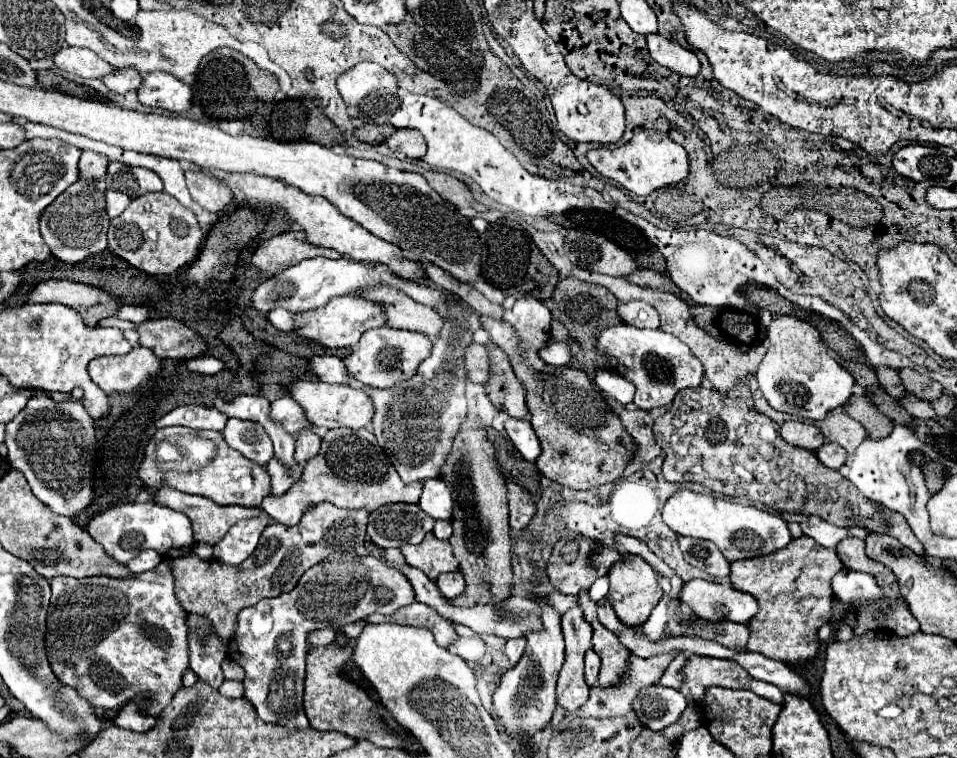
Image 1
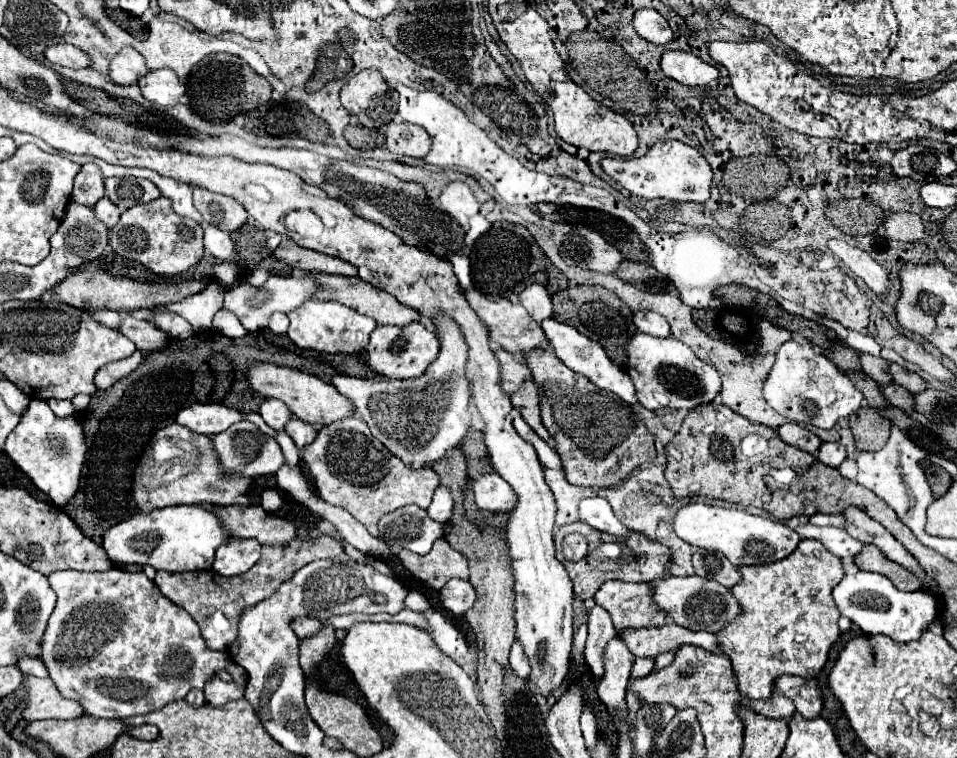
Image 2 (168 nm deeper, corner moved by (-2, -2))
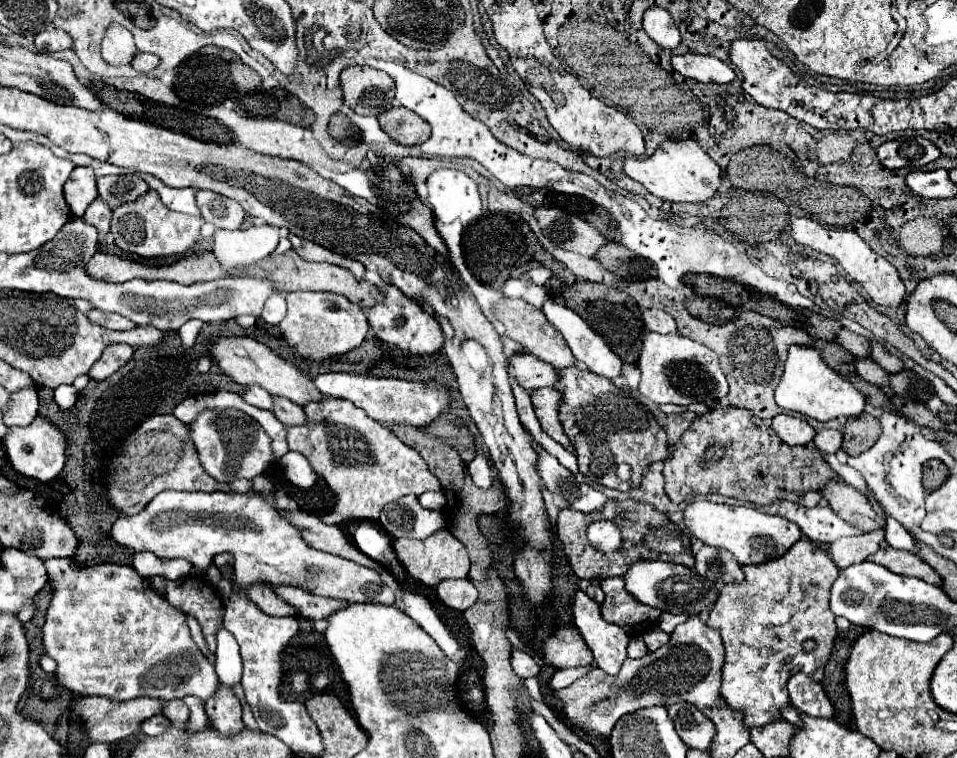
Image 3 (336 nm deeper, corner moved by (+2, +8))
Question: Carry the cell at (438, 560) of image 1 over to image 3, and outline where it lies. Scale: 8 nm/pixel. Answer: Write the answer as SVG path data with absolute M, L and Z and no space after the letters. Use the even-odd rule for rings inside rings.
M446 528L434 532L426 540L406 540L406 538L396 540L394 552L396 552L398 560L404 564L404 568L408 570L408 574L412 578L424 582L426 586L436 586L438 582L442 582L446 578L466 578L468 570L470 570L470 560L468 560L468 552L466 552L464 544L460 540L456 540Z

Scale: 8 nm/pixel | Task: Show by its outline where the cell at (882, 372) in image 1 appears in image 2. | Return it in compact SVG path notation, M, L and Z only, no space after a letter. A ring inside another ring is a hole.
M860 354L860 364L862 364L862 370L864 370L866 374L870 374L880 386L892 382L890 366L888 366L886 360L876 358L876 356L870 356L870 354Z

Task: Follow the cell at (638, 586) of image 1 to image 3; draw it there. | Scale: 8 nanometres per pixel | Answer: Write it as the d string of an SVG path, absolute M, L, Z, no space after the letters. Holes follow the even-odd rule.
M610 578L600 582L606 598L602 602L602 618L610 624L620 626L630 638L640 636L646 628L656 628L660 614L656 608L650 608L634 600L622 584L622 578Z

